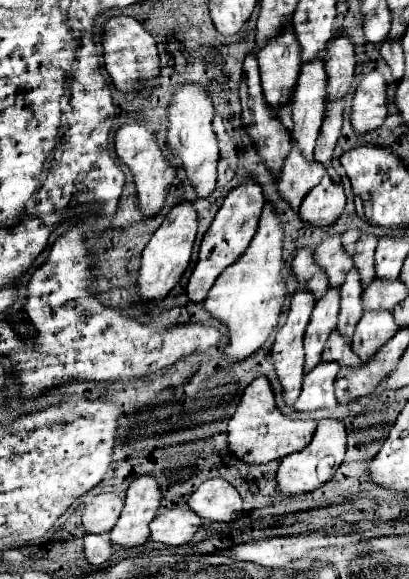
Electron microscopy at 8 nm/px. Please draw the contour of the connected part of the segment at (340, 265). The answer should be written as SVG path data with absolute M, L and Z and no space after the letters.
M329 235L321 241L321 245L315 249L317 263L327 269L329 273L329 285L339 285L345 281L347 271L353 267L353 257L345 251L341 243L341 235Z

